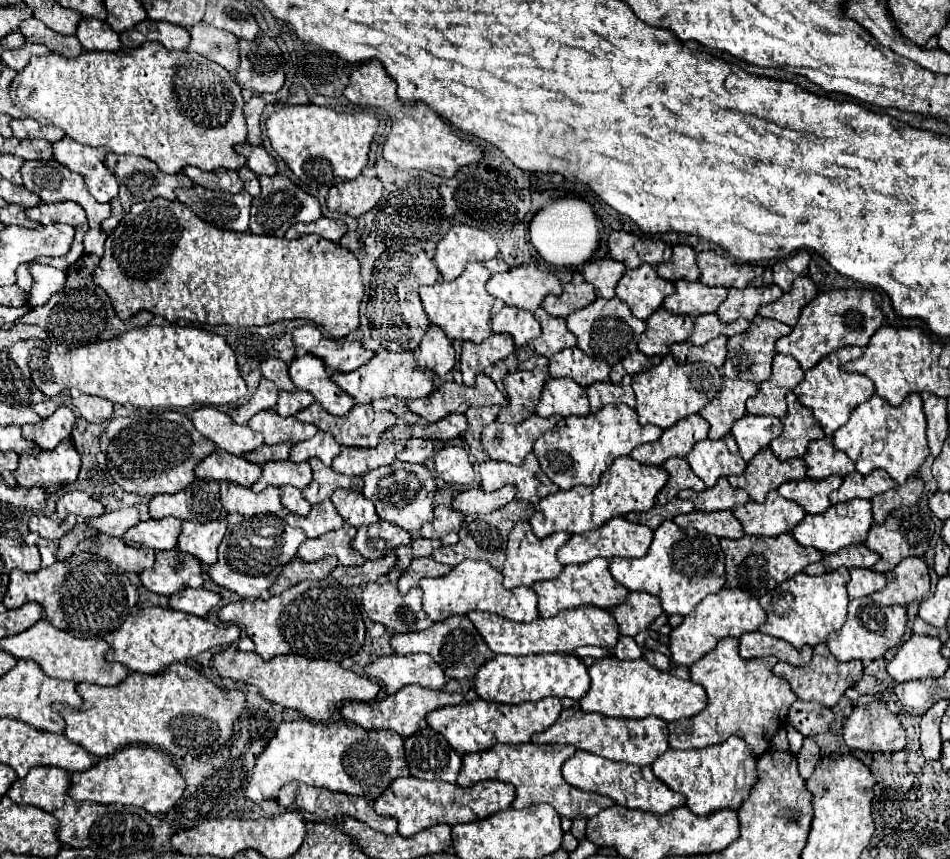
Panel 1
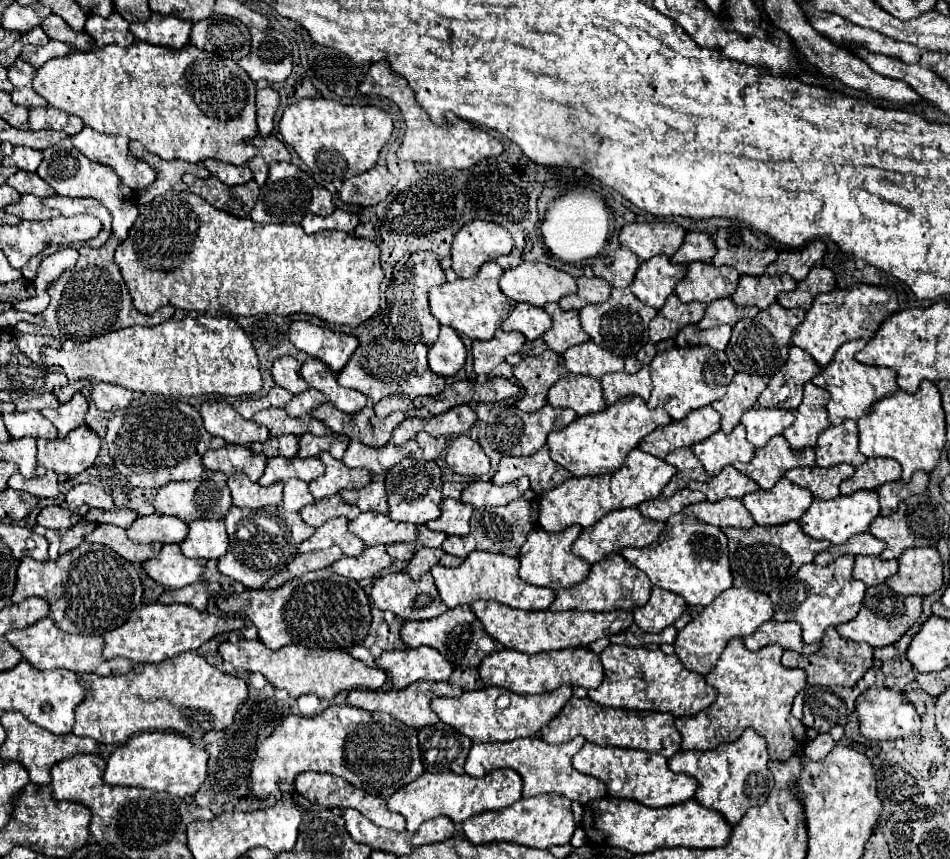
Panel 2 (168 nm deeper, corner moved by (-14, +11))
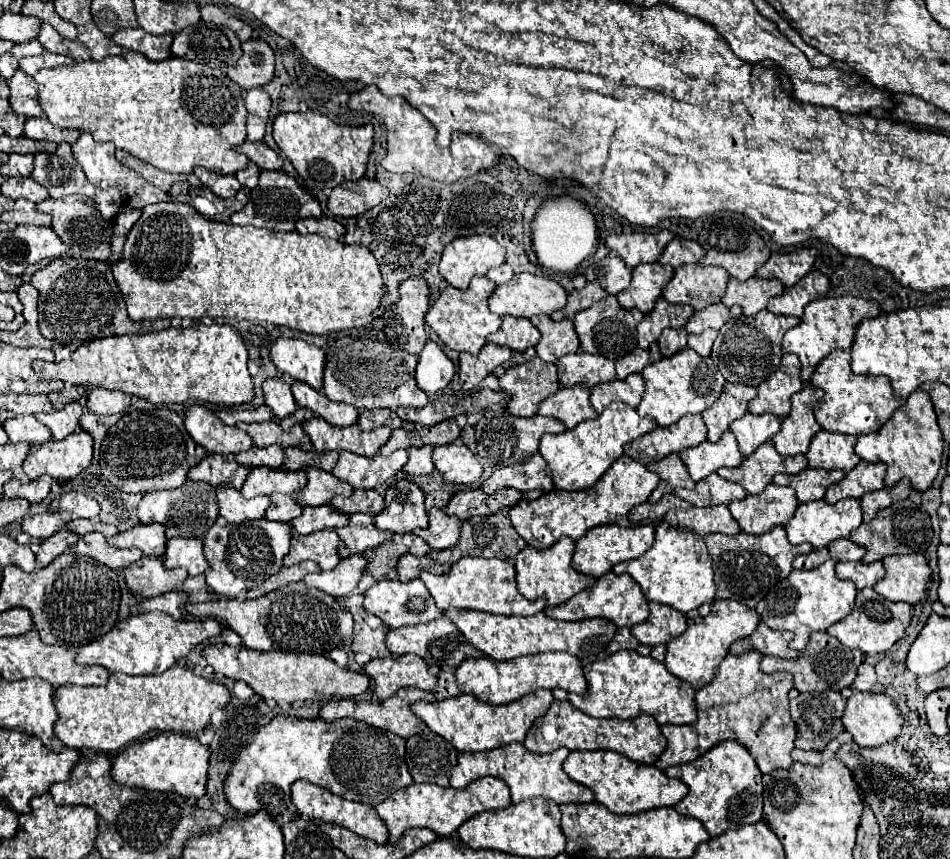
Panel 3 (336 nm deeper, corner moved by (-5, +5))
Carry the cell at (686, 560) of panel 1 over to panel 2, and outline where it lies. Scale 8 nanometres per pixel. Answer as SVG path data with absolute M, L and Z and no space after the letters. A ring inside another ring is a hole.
M684 514L670 516L660 538L648 548L624 548L620 554L632 566L646 572L654 586L682 596L690 606L708 606L716 596L732 586L724 532L718 526Z

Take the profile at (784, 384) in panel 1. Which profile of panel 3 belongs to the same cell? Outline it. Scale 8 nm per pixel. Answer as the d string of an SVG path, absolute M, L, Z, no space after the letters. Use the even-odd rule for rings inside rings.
M783 354L777 372L757 388L757 398L749 402L749 412L771 412L779 418L785 418L791 410L791 396L803 388L799 368L801 364L795 354Z

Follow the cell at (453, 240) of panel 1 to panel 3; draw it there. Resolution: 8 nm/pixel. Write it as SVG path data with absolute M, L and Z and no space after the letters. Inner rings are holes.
M487 234L459 236L445 246L439 272L455 288L467 288L471 278L487 274L505 262L505 248Z

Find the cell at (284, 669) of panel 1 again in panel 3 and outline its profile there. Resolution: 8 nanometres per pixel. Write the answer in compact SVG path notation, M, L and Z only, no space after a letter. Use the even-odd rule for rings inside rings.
M207 646L205 648L207 664L215 672L225 674L233 680L245 680L259 696L269 704L293 704L297 700L331 700L331 698L353 698L369 688L369 678L363 672L353 672L349 668L339 668L331 658L317 654L297 654L271 650L259 652L245 646Z

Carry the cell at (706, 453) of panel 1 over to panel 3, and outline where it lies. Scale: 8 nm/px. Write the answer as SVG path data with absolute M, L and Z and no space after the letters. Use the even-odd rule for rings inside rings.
M725 432L715 444L705 440L699 446L687 448L679 456L695 482L703 480L707 474L717 472L723 466L737 468L743 462L743 454L737 446L737 438L733 432Z

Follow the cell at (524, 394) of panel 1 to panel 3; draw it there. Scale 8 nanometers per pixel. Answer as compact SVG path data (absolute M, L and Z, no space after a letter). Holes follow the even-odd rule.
M533 358L519 366L511 366L499 378L501 390L509 396L509 412L513 416L535 416L539 402L559 390L555 364Z

